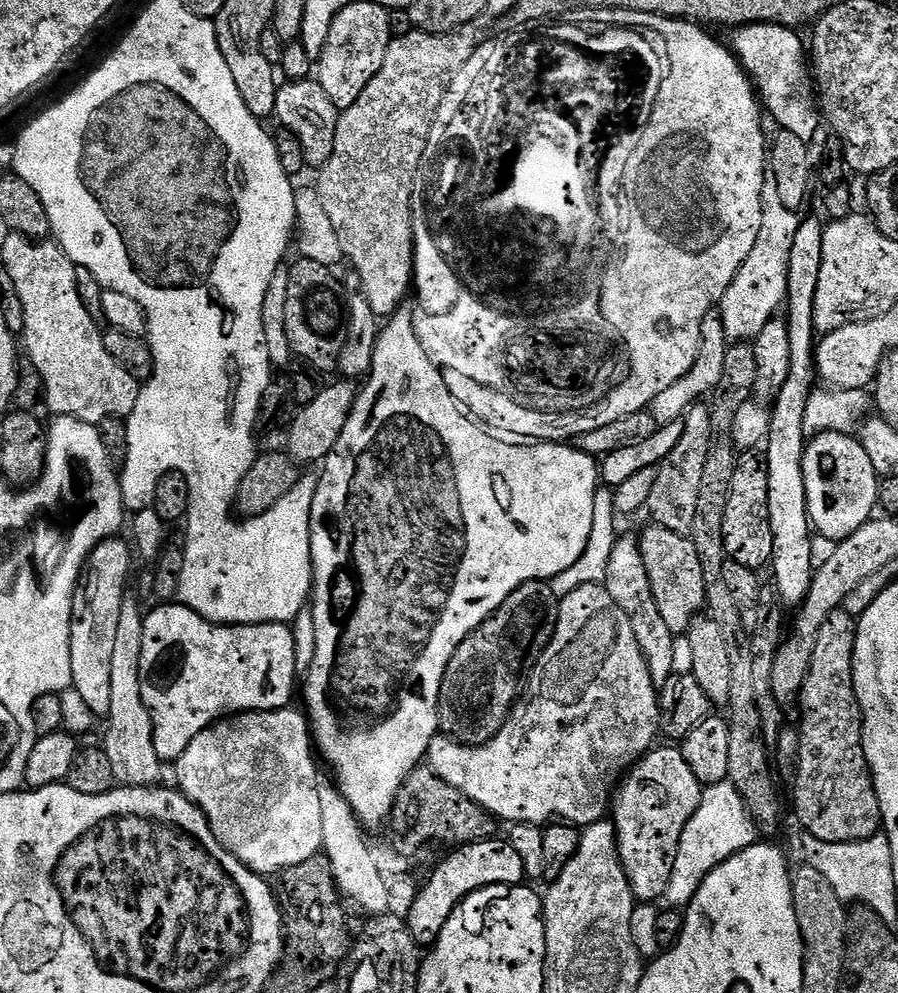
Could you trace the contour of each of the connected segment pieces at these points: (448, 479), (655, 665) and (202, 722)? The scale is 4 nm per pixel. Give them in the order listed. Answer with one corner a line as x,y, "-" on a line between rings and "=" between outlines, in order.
401,306
392,316
387,317
386,323
379,329
379,336
376,342
376,349
373,352
373,364
370,375
363,381
359,389
356,405
352,408
350,418
346,422
346,430
342,430
342,438
334,442
334,450
322,461
324,473
319,473
317,482
317,492
314,494
312,513
310,514
310,546
312,547
312,595
310,597
310,612
312,608
312,632
316,635
316,645
312,648
312,661
308,664
308,677
303,677
302,692
304,688
304,704
306,717
310,725
310,733
314,741
314,748
326,763
332,767
332,772
336,775
335,787
344,796
346,802
353,808
353,813
365,829
376,828
380,823
387,821
392,814
392,804
396,801
396,795
401,786
404,785
404,779
411,774
415,768
421,767
422,761
427,757
430,742
440,732
440,687
442,678
446,674
446,666
450,658
454,658
454,650
468,637
476,627
486,618
490,618
522,586
531,580
542,580
548,582
553,576
560,575
568,567
578,562
586,550
587,542
590,541
591,530
591,508
592,496
598,487
598,460
595,456
587,456
585,452
577,452
567,443
561,442
556,450
507,450
505,443
499,435
493,434
488,428
481,426
457,404
456,400
447,392
446,384
443,381
443,374
434,362
427,357
422,343
418,340
418,334
415,333
414,312
408,309
408,306
=
621,535
610,553
609,565
603,585
610,598
622,606
626,618
630,618
630,626
634,626
634,638
638,638
638,646
646,660
653,684
662,686
677,671
676,640
677,637
666,626
662,614
658,614
658,606
654,602
654,594
650,586
650,578
646,578
646,564
642,562
640,541
635,535
=
164,602
153,612
149,611
144,617
144,629
142,630
142,666
140,667
140,681
142,682
142,698
150,710
150,718
154,726
154,750
158,750
158,758
162,762
175,762
179,756
206,730
233,714
241,712
273,712
279,708
289,707
293,703
292,691
297,691
298,676
296,680
296,636
287,624
214,624
212,621
202,618
194,610
179,602

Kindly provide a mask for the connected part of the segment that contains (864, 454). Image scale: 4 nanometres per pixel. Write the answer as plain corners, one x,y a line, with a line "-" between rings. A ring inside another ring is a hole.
819,432
805,443
802,458
802,474
806,488
806,502
808,503
808,519
813,529
820,532
831,542
839,542
854,534
862,525
873,519
878,508
880,495
880,480
874,470
872,459
868,451
860,444
855,435
840,432

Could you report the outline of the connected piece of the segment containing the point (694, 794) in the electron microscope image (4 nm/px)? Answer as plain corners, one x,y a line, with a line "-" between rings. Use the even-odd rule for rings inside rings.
653,747
632,765
619,781
610,804
620,865
630,882
633,897
640,902
656,902
667,893
682,830
698,810
702,791
679,747
660,747

